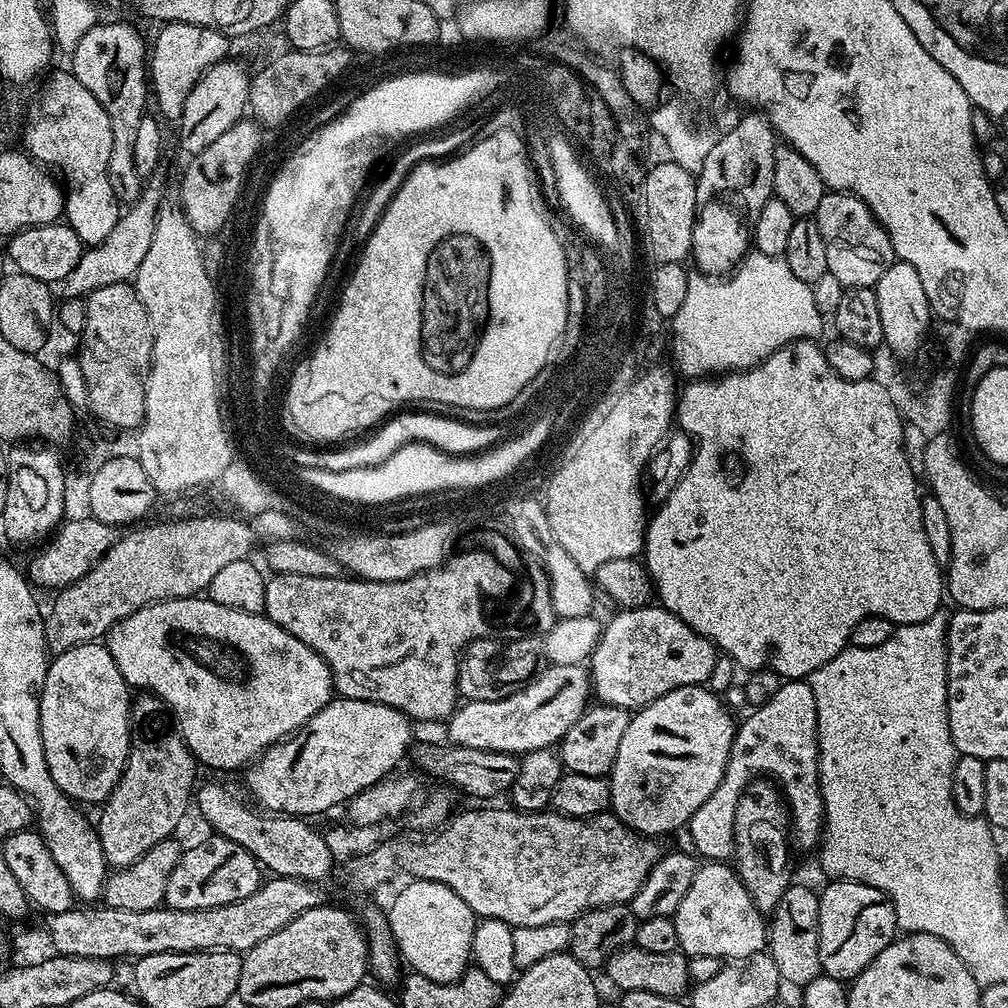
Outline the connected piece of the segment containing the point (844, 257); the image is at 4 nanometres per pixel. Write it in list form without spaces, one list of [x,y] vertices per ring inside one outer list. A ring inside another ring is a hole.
[[[825,191],[822,202],[814,217],[822,242],[826,242],[826,266],[828,275],[833,276],[844,288],[875,288],[878,278],[896,260],[886,230],[874,218],[874,214],[850,192]]]

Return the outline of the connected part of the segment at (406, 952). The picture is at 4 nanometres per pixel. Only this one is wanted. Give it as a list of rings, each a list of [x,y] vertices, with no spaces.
[[[409,879],[405,884],[408,885],[386,908],[388,925],[396,939],[400,959],[411,971],[430,978],[430,982],[452,984],[470,967],[478,917],[466,902],[462,902],[462,898],[458,898],[458,894],[454,894],[454,890],[450,890],[450,886],[442,882]]]

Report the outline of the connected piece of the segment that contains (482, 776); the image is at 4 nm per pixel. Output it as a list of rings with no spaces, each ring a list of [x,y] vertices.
[[[443,742],[444,744],[419,744],[413,743],[410,748],[410,760],[413,760],[422,771],[430,776],[437,776],[440,780],[449,780],[456,787],[461,788],[468,796],[477,796],[477,801],[492,802],[495,796],[500,796],[511,789],[512,784],[518,778],[520,769],[519,759],[510,752],[487,752],[477,748],[463,748],[461,744]]]

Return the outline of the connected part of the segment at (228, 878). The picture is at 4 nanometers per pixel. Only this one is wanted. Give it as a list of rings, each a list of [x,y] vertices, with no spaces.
[[[209,835],[209,840],[196,844],[193,848],[185,847],[180,853],[178,866],[174,866],[174,874],[170,874],[170,882],[166,882],[164,904],[174,910],[206,910],[218,906],[230,906],[230,902],[238,902],[242,898],[250,898],[254,890],[262,883],[262,866],[238,842],[230,842],[230,838]]]

